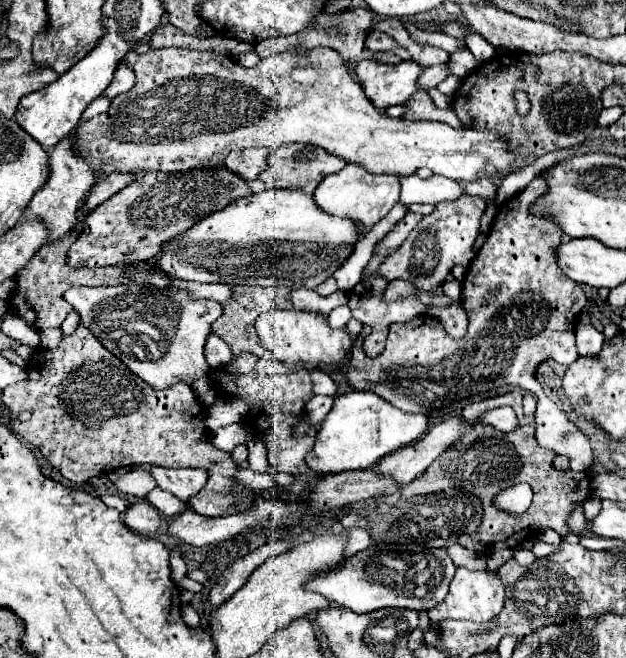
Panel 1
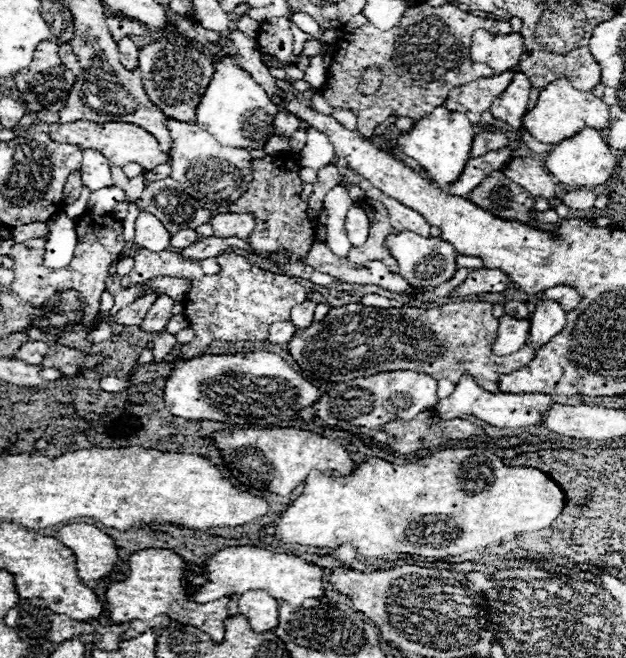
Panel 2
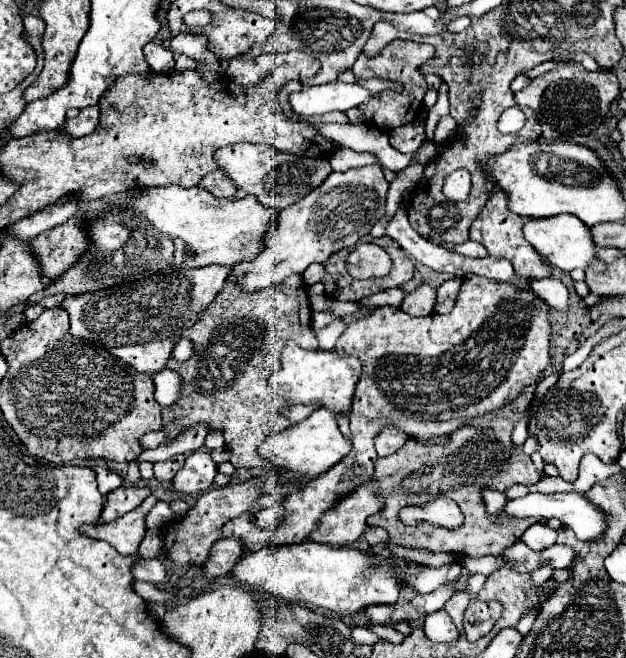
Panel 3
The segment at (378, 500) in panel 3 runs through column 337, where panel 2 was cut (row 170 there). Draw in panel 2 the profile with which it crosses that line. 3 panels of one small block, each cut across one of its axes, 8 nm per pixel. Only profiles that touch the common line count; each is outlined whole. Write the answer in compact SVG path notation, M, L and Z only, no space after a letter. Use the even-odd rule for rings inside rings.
M516 156L516 158L512 158L512 162L502 172L512 182L524 186L524 190L528 190L528 194L532 194L532 198L536 198L536 196L546 198L546 200L554 200L556 198L554 178L534 158Z

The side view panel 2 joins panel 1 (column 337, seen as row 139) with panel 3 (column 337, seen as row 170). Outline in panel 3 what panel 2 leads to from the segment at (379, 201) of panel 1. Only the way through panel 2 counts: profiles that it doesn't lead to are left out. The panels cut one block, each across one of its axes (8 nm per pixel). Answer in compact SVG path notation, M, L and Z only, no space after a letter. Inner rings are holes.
M378 164L332 172L308 196L276 214L264 234L264 248L256 254L256 258L236 264L226 282L234 282L242 292L256 292L280 284L292 274L302 274L310 264L324 262L330 254L342 248L354 246L358 238L368 234L370 228L384 216L386 192L388 182Z

